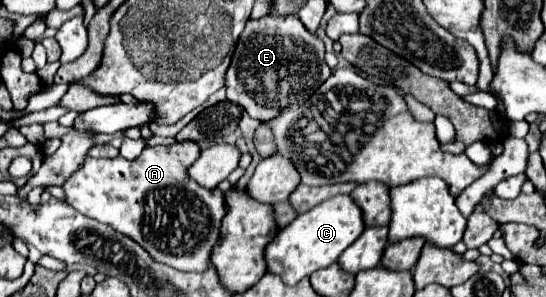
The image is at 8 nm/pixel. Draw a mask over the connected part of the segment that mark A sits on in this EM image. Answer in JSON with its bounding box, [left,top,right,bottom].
[62,141,224,271]

